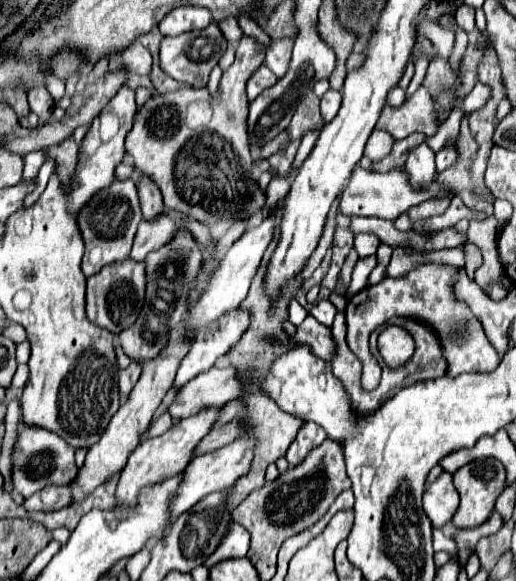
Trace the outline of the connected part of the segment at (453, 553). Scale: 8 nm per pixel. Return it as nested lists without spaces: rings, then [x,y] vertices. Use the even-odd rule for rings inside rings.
[[[434,530],[434,550],[444,550],[450,554],[450,560],[452,562],[458,562],[458,548],[456,548],[456,542],[452,538],[446,538],[442,534],[442,530]]]

